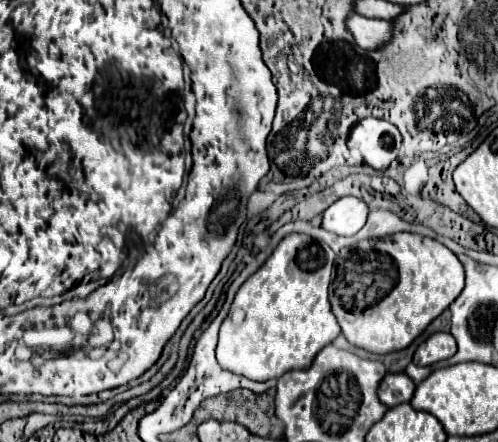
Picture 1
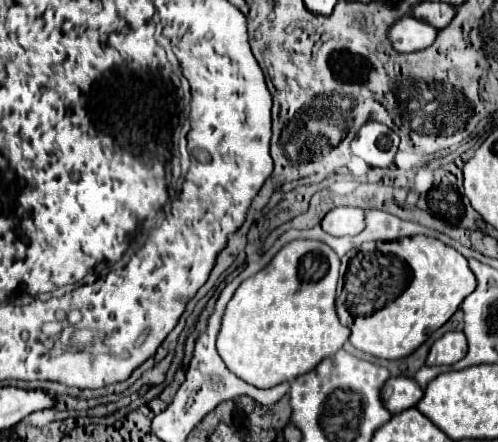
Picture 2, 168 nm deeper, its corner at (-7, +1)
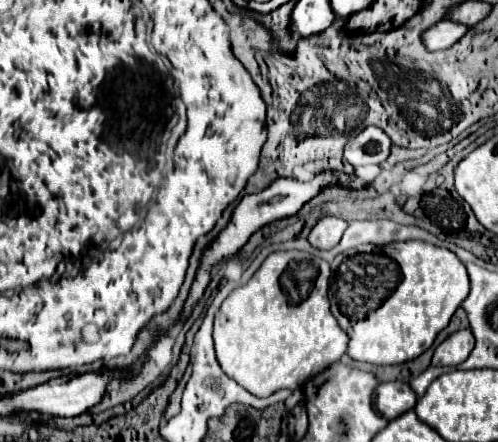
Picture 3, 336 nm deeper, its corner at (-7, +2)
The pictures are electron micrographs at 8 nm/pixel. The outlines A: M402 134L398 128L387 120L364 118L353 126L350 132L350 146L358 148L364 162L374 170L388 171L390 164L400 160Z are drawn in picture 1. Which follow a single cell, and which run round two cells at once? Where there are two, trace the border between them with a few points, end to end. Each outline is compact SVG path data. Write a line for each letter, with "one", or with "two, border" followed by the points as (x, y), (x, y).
A: one

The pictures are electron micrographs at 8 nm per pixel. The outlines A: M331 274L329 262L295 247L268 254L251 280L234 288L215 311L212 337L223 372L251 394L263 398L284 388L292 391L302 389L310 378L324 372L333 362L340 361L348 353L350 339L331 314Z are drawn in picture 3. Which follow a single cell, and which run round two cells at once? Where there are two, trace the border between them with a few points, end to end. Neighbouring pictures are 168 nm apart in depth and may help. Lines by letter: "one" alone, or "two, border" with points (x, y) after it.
A: one

